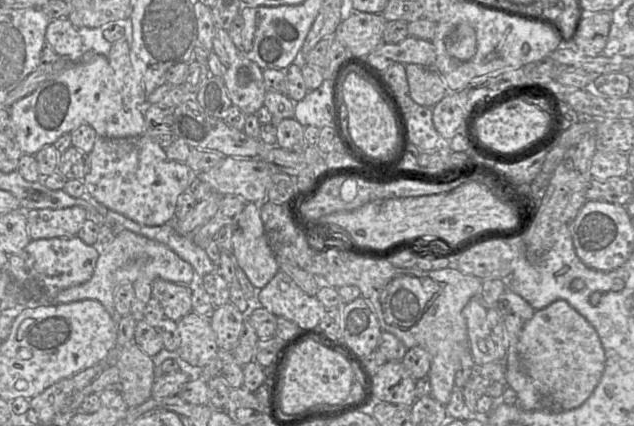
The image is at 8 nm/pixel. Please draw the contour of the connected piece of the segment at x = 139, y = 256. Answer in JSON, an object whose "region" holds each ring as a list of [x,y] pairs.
{"region":[[[120,228],[114,240],[108,245],[99,245],[98,250],[99,257],[91,279],[60,291],[55,298],[55,303],[96,300],[103,304],[113,320],[120,322],[123,316],[116,311],[113,298],[114,290],[118,285],[155,279],[189,285],[198,280],[193,267],[166,245],[126,229]]]}

